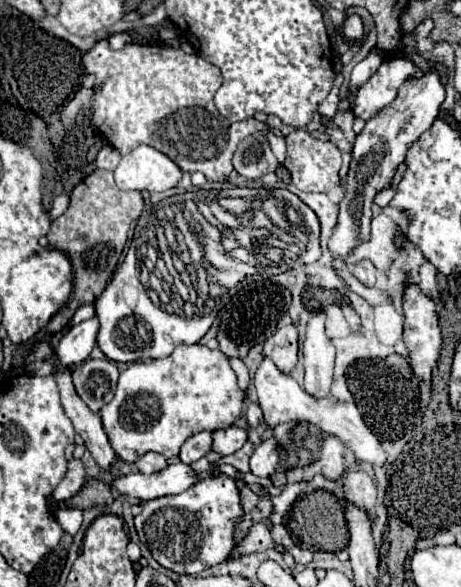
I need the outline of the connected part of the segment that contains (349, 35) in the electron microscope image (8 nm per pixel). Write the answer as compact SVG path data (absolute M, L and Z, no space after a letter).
M348 18L344 24L342 24L342 36L350 42L358 42L362 40L364 36L364 26L362 26L362 20L360 18Z

